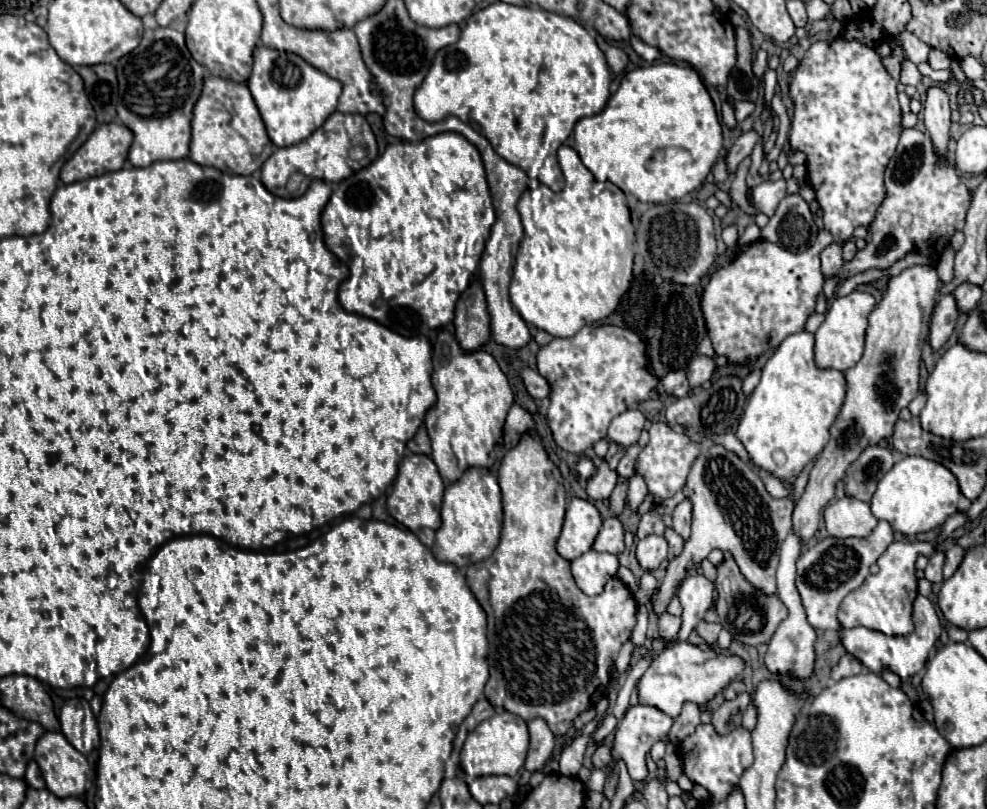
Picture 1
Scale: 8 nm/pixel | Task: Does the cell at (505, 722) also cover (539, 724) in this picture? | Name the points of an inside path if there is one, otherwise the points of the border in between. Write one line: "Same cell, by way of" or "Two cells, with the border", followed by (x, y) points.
Two cells, with the border (523, 771), (526, 756), (528, 756), (528, 748), (530, 745), (530, 735), (527, 729), (526, 722)

